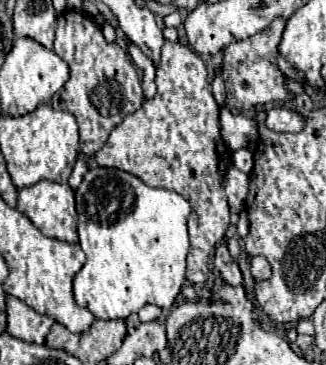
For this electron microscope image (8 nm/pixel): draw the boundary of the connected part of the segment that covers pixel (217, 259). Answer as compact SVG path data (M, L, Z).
M218 243L216 245L216 255L214 255L214 269L220 273L220 277L224 279L224 283L228 285L240 285L242 283L242 273L240 267L234 263L234 259L228 253L226 243Z

